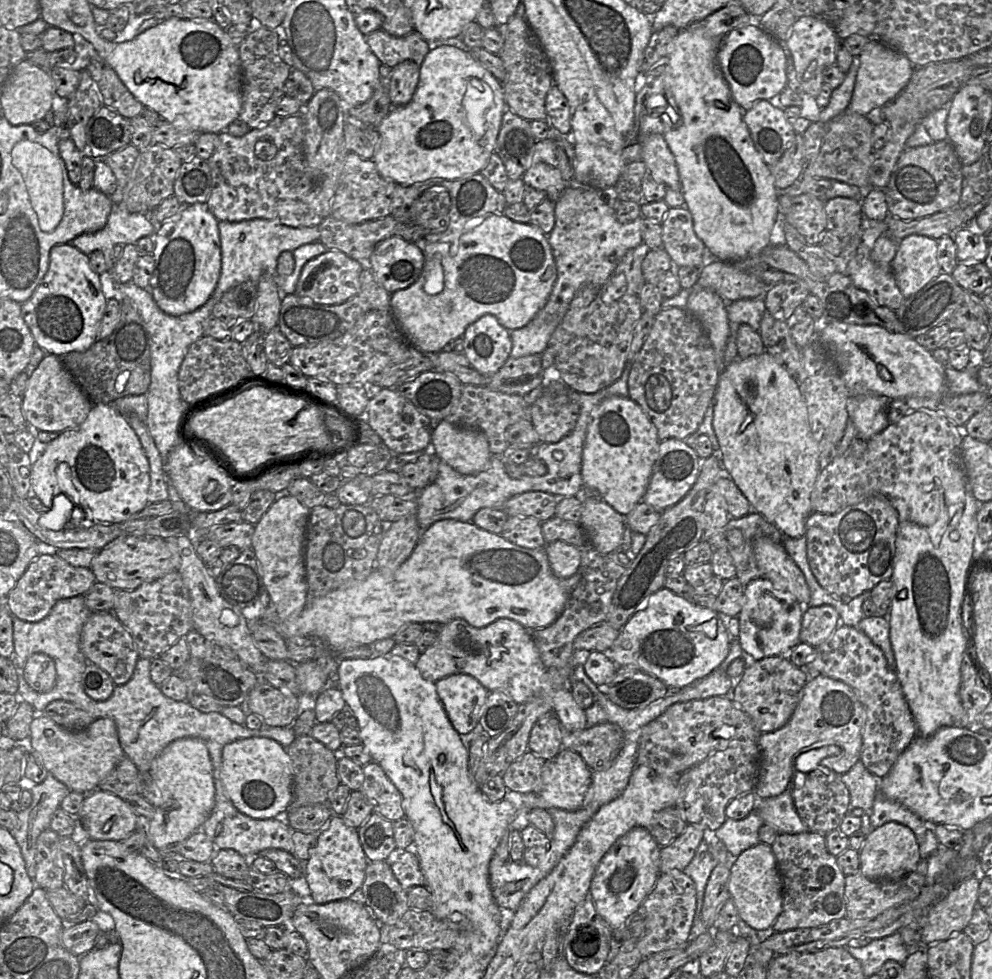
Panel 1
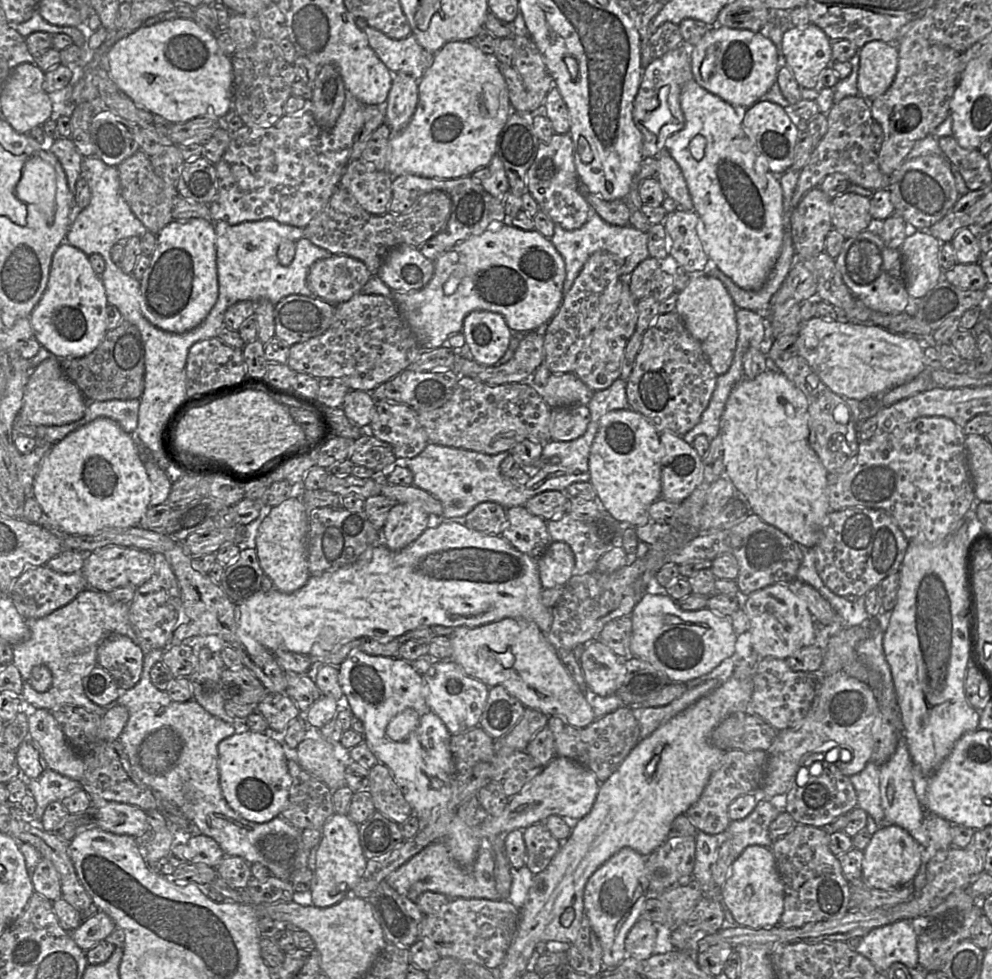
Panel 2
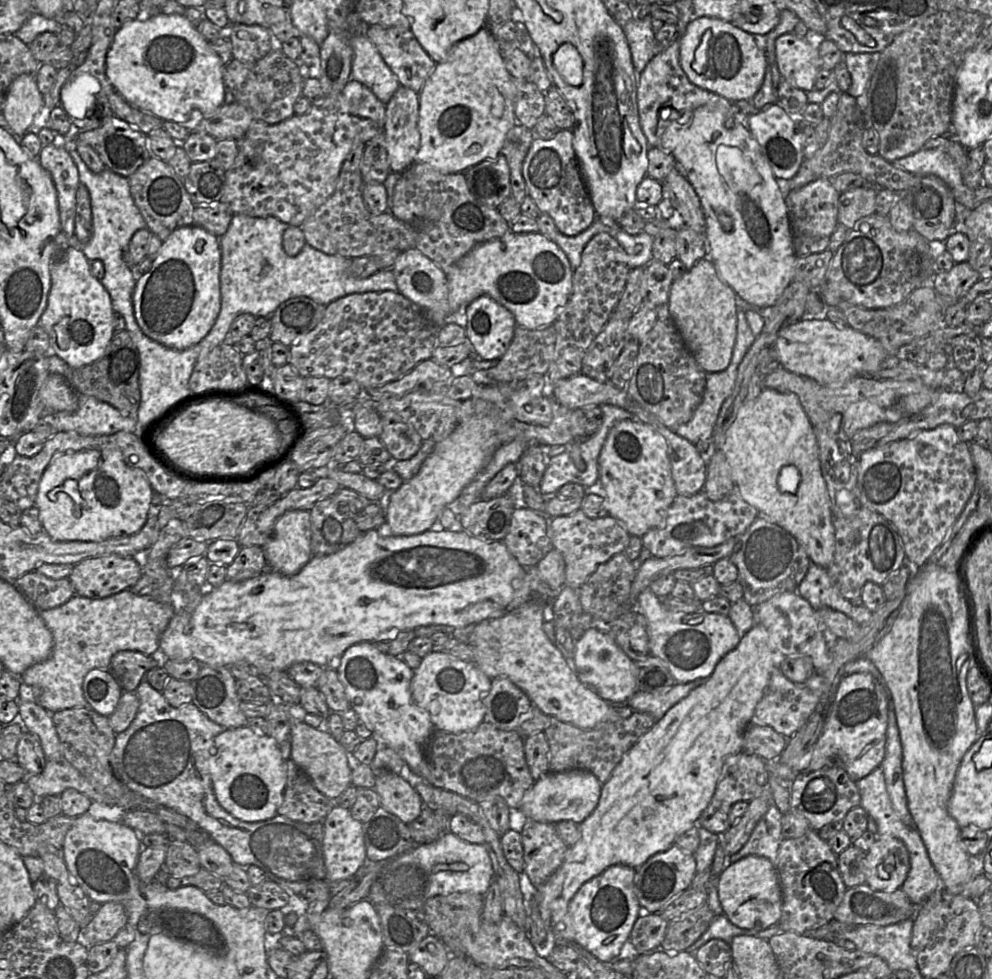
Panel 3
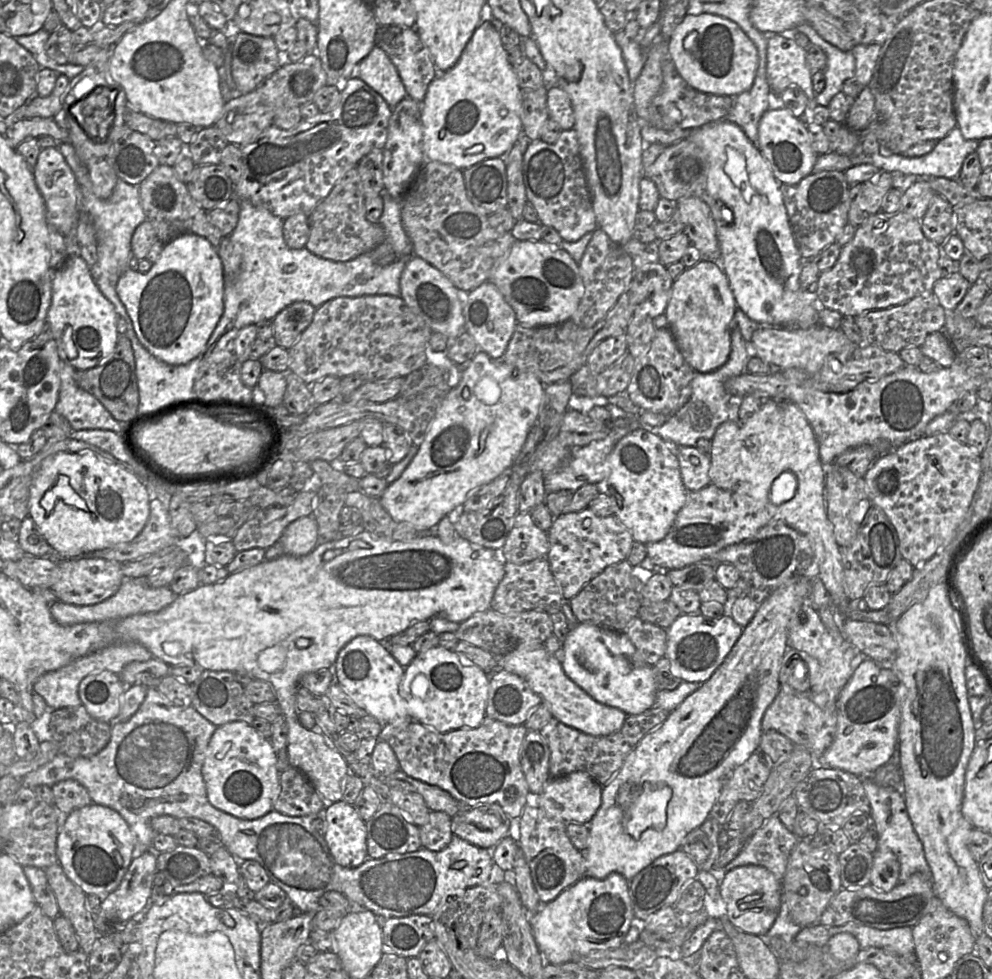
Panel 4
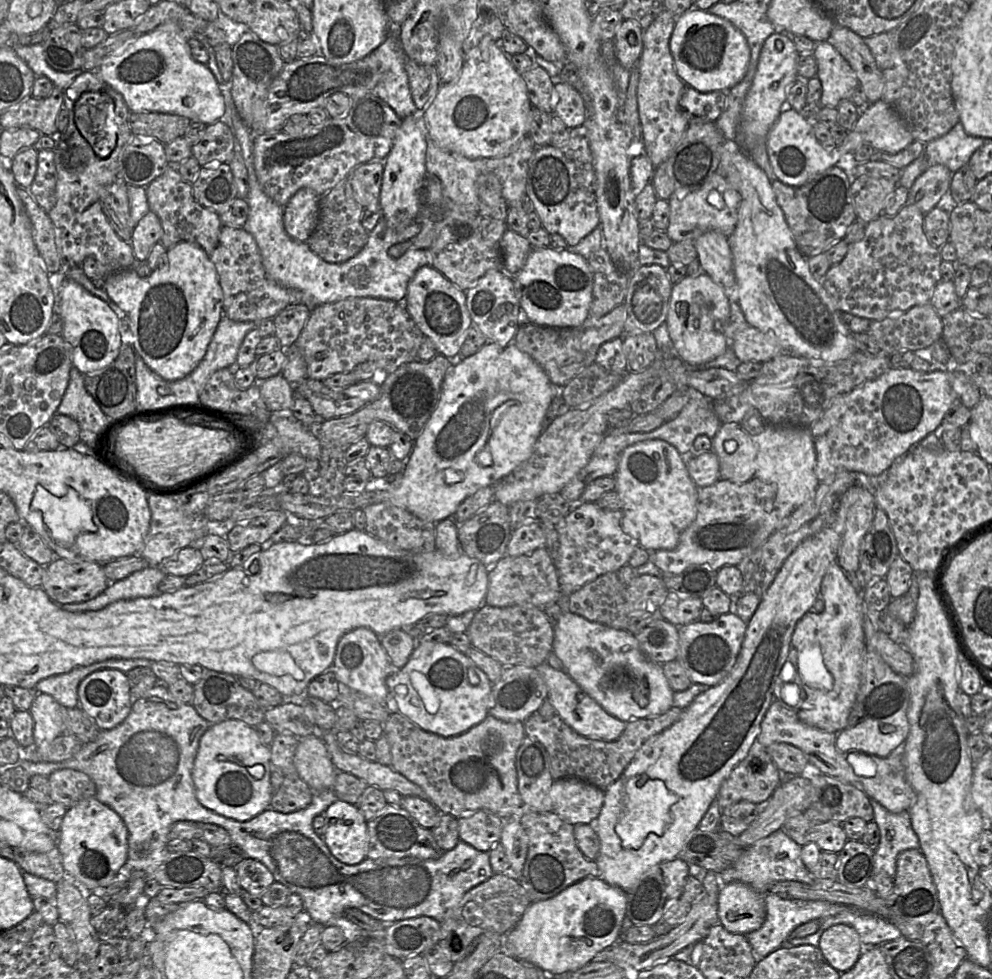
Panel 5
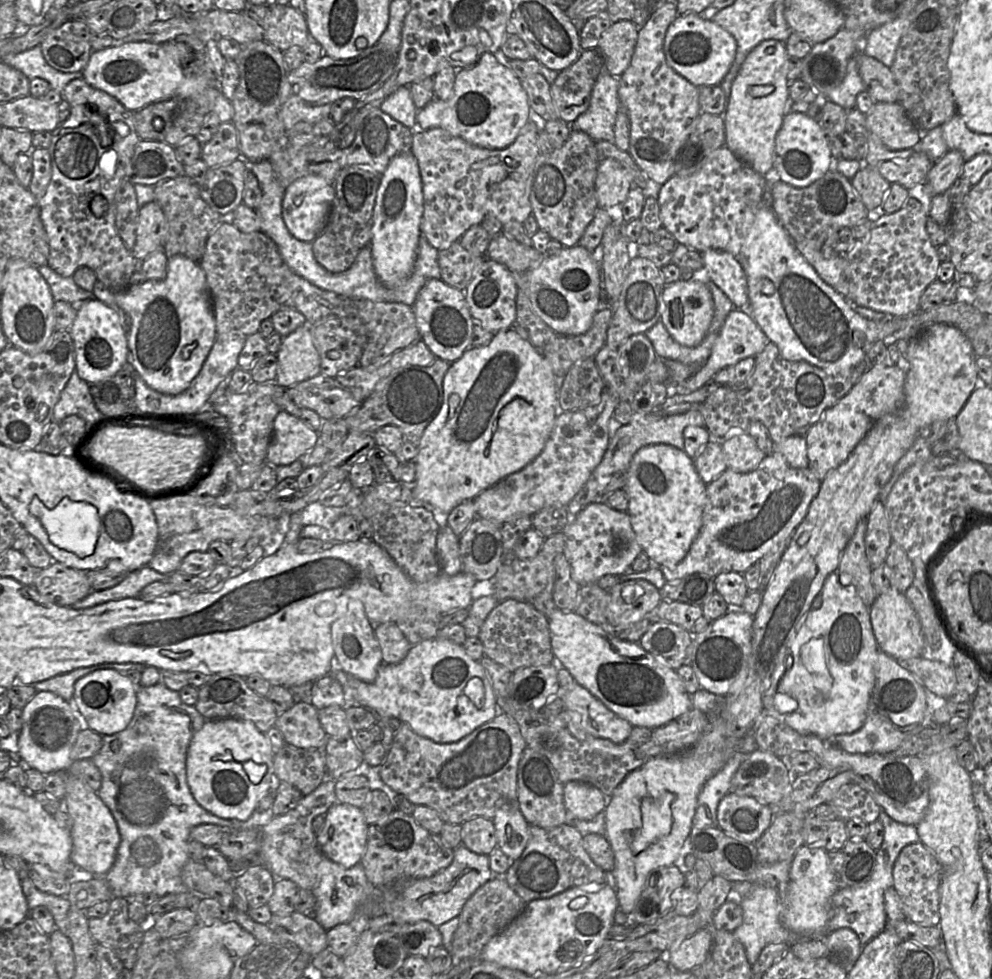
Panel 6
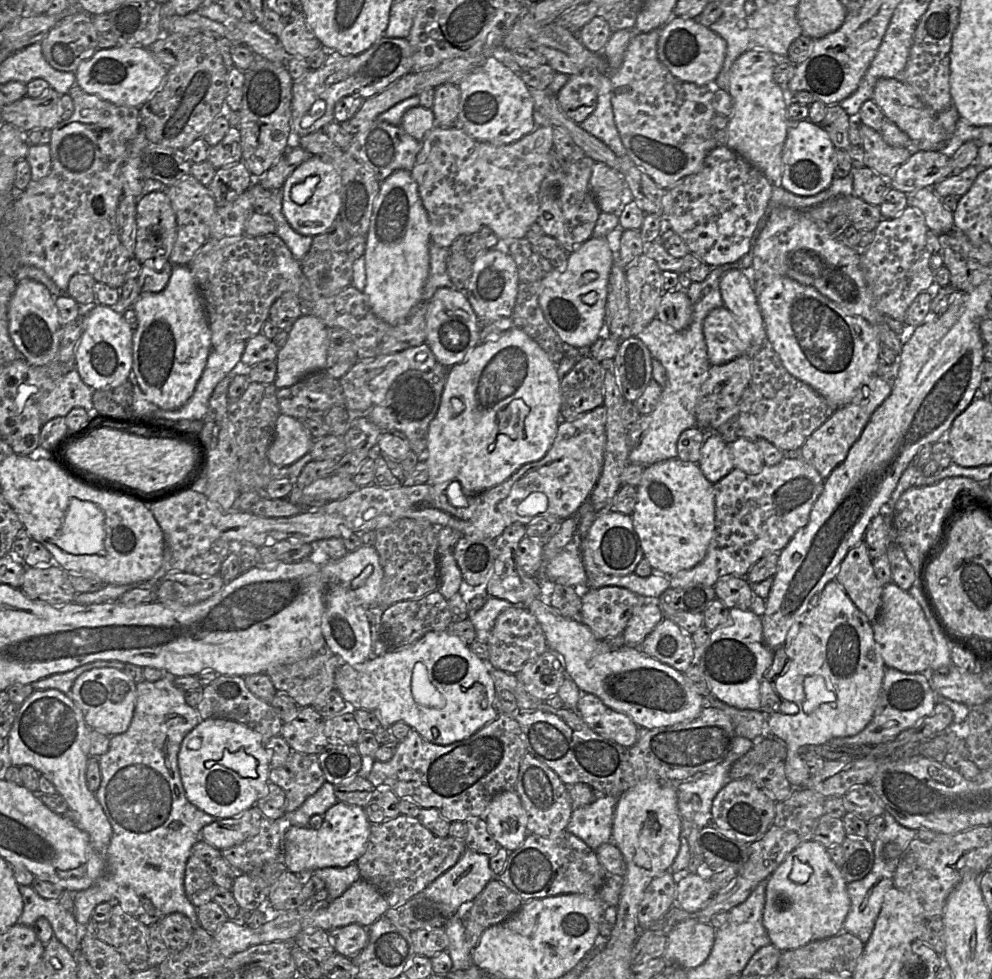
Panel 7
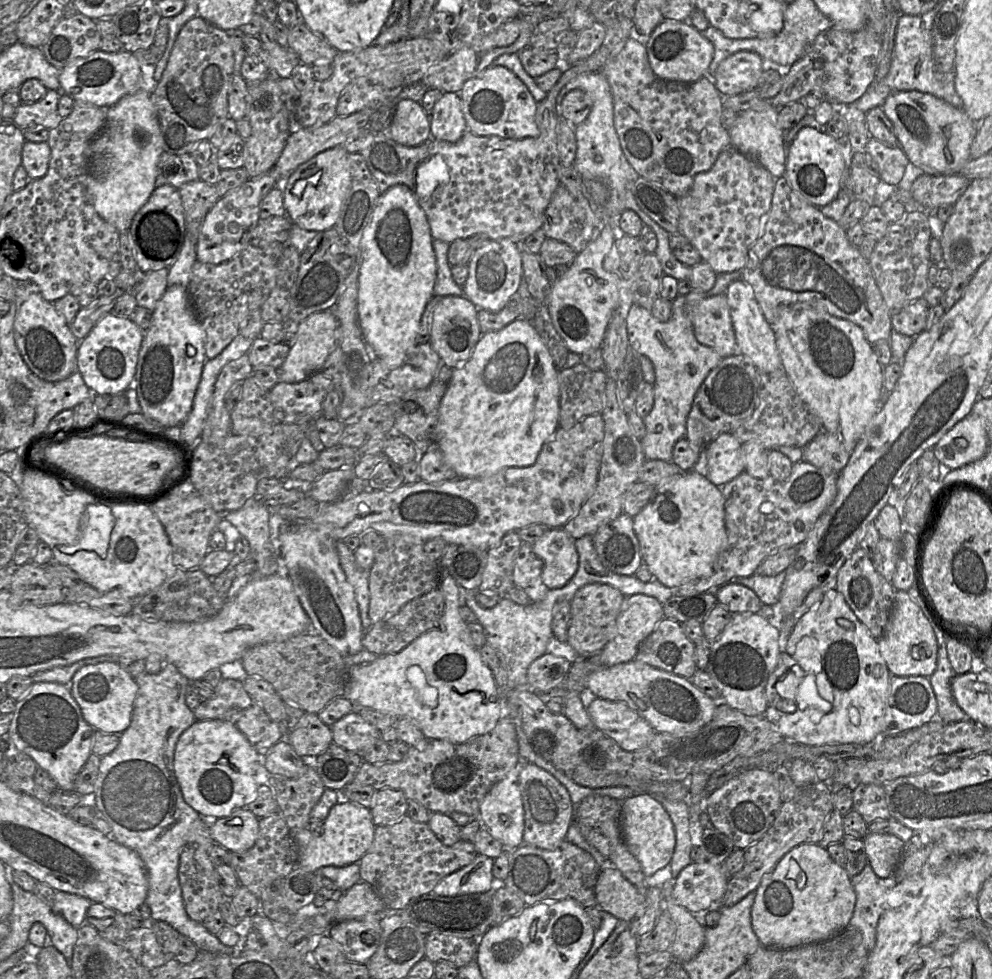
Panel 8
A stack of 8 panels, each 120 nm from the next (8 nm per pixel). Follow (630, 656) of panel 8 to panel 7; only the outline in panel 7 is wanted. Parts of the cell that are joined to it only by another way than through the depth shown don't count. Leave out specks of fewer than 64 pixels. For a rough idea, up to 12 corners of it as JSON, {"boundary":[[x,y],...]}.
{"boundary":[[640,597],[623,631],[638,647],[663,620],[658,599]]}

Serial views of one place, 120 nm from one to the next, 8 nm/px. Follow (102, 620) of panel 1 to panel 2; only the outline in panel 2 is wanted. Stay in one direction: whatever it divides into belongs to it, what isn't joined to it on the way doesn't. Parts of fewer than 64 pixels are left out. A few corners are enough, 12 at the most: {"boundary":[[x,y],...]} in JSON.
{"boundary":[[112,634],[97,649],[97,664],[120,691],[140,680],[145,651]]}

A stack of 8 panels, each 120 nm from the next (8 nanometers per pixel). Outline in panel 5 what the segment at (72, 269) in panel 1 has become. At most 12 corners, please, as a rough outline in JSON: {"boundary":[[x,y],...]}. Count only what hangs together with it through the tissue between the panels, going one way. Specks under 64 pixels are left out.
{"boundary":[[79,283],[57,285],[55,312],[82,374],[122,345],[119,319]]}

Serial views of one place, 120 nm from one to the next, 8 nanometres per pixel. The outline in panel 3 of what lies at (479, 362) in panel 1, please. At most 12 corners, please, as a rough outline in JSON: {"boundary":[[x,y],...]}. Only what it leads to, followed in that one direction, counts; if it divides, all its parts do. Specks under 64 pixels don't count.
{"boundary":[[490,296],[467,306],[467,342],[476,357],[500,359],[517,327]]}

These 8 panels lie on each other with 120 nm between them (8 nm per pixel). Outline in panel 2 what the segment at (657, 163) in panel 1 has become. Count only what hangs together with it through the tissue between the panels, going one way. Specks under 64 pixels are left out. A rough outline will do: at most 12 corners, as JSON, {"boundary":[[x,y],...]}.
{"boundary":[[664,148],[656,156],[658,180],[678,209],[694,211],[682,171]]}

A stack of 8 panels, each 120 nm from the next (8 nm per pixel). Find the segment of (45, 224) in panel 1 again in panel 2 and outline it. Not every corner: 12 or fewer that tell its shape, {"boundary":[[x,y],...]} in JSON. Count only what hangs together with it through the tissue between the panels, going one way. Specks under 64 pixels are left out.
{"boundary":[[28,158],[15,187],[47,223],[55,213],[55,169]]}

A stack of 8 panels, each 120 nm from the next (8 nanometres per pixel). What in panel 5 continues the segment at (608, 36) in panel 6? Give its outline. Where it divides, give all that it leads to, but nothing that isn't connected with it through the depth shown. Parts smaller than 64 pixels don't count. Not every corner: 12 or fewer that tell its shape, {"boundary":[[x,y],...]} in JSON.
{"boundary":[[623,20],[613,38],[615,55],[628,70],[643,48],[642,28]]}

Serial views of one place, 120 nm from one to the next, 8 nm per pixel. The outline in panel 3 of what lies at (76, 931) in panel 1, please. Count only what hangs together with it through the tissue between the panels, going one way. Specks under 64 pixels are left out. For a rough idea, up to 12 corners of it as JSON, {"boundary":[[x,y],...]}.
{"boundary":[[102,904],[80,942],[89,949],[112,941],[126,927],[125,908]]}

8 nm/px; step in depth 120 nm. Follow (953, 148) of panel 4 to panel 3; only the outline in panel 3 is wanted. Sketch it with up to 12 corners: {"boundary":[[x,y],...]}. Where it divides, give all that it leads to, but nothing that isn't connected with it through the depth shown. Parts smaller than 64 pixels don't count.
{"boundary":[[921,149],[892,165],[916,176],[964,185],[960,168],[941,149]]}

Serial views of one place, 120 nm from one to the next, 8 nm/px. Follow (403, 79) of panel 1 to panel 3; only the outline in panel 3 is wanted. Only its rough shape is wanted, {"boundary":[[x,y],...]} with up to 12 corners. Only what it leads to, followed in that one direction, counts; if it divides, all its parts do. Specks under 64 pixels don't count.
{"boundary":[[400,85],[386,104],[390,172],[420,149],[419,93]]}

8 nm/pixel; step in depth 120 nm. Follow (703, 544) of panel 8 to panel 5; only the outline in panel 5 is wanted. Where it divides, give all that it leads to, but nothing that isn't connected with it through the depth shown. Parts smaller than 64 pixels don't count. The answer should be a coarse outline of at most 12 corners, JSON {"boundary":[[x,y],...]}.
{"boundary":[[666,441],[622,452],[614,477],[623,531],[674,550],[698,487]]}

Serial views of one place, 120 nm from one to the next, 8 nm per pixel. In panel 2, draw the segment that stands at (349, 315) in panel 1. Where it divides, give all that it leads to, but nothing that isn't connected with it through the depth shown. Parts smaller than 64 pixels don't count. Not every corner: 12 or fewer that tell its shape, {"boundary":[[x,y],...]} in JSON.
{"boundary":[[289,295],[274,306],[275,336],[288,346],[324,333],[335,305]]}

